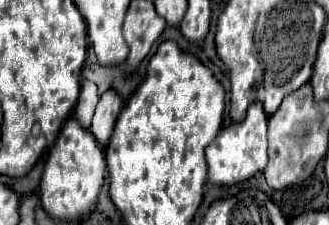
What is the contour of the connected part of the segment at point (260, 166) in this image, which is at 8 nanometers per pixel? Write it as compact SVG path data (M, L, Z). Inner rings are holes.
M252 104L242 122L230 124L220 130L220 134L206 148L208 162L208 182L214 186L234 186L250 180L256 172L264 170L268 164L266 146L266 124L268 116L262 112L262 104Z

